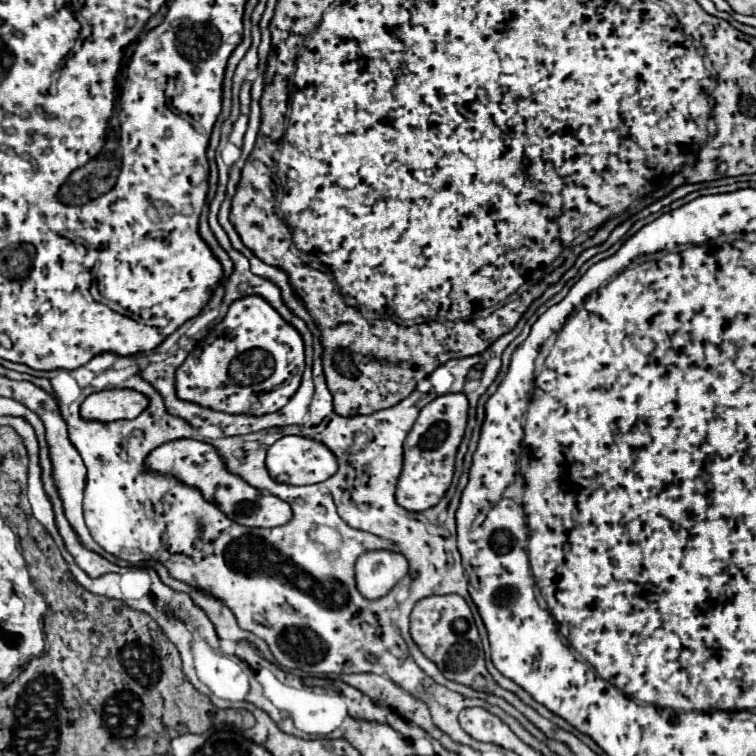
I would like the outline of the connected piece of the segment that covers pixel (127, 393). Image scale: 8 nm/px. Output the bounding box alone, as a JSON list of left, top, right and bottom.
[81,388,149,422]

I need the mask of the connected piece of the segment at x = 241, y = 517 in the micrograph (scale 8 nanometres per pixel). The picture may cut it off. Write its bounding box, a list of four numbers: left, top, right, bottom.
[145,440,293,528]

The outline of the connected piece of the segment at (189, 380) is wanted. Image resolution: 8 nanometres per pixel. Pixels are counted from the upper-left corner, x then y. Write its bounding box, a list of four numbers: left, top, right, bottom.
[177,296,305,414]

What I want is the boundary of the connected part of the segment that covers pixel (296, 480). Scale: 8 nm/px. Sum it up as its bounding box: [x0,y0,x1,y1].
[267,436,337,486]

